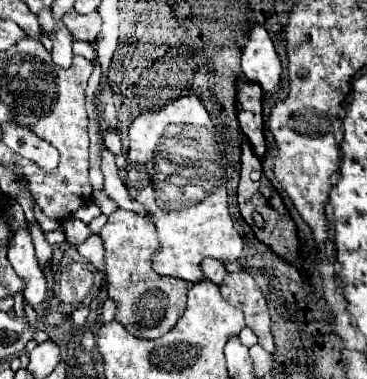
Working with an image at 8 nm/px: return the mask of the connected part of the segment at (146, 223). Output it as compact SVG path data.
M117 210L115 214L109 216L107 224L101 228L99 236L103 238L103 246L105 246L105 270L107 270L107 294L111 300L115 300L117 310L115 310L115 320L119 324L125 326L125 330L141 340L155 340L159 336L163 336L165 332L169 332L177 320L183 316L185 312L185 304L187 304L187 290L189 290L189 282L181 280L181 278L163 278L159 274L155 274L155 270L151 268L151 256L155 254L155 250L159 248L159 240L157 240L157 230L151 222L151 218L143 218L143 214L133 214L131 210Z

